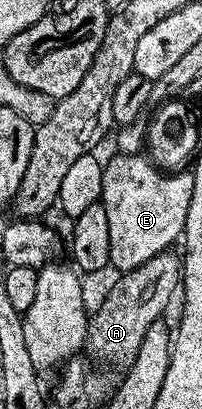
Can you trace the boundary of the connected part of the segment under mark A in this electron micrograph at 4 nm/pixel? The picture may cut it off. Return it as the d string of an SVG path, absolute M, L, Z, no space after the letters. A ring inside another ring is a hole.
M174 251L157 253L152 255L152 259L148 259L148 263L140 263L140 267L125 270L122 278L109 292L107 299L98 308L98 311L91 314L87 320L87 350L90 349L96 358L106 361L114 367L130 368L135 362L137 352L140 351L141 340L144 339L148 327L164 315L162 313L169 307L173 297L175 300L181 284L182 257L179 254L174 254Z

